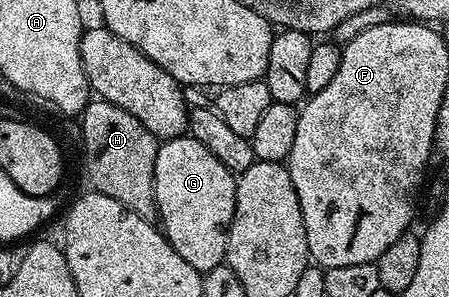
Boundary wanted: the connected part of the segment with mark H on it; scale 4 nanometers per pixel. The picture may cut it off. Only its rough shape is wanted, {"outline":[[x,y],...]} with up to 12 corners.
{"outline":[[91,100],[80,115],[97,193],[158,217],[160,142],[132,112]]}

